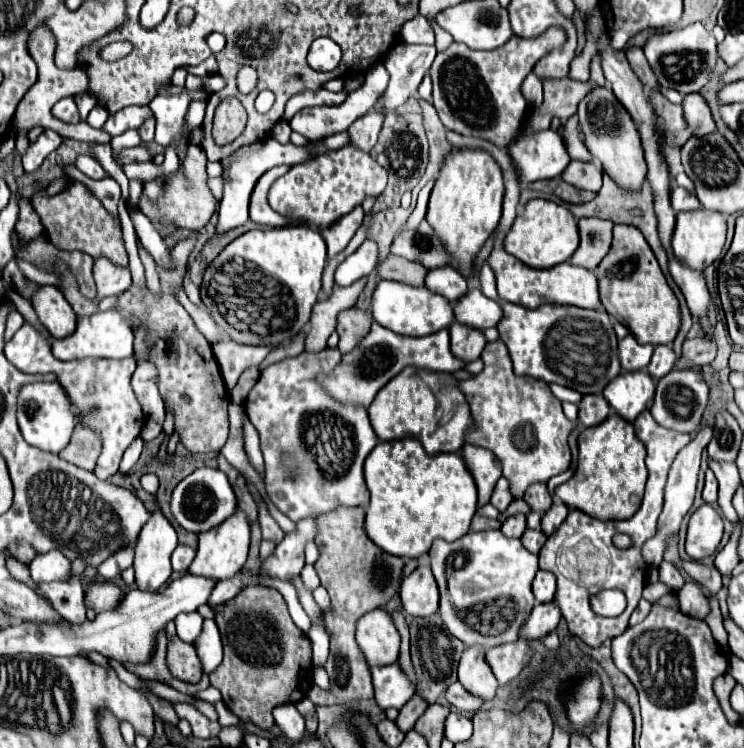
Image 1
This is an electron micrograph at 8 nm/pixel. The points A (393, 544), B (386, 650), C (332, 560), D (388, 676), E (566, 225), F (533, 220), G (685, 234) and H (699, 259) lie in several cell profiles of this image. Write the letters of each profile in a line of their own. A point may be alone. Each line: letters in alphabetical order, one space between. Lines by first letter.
A
B
C
D
E F
G H

